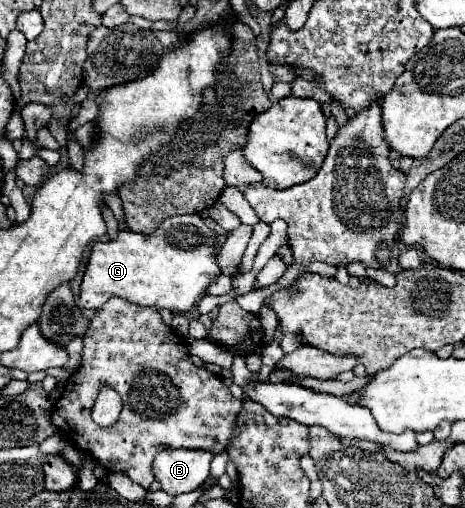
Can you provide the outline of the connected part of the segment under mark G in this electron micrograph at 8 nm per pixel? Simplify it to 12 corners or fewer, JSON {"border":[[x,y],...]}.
{"border":[[197,214],[93,244],[83,308],[193,312],[217,234]]}

